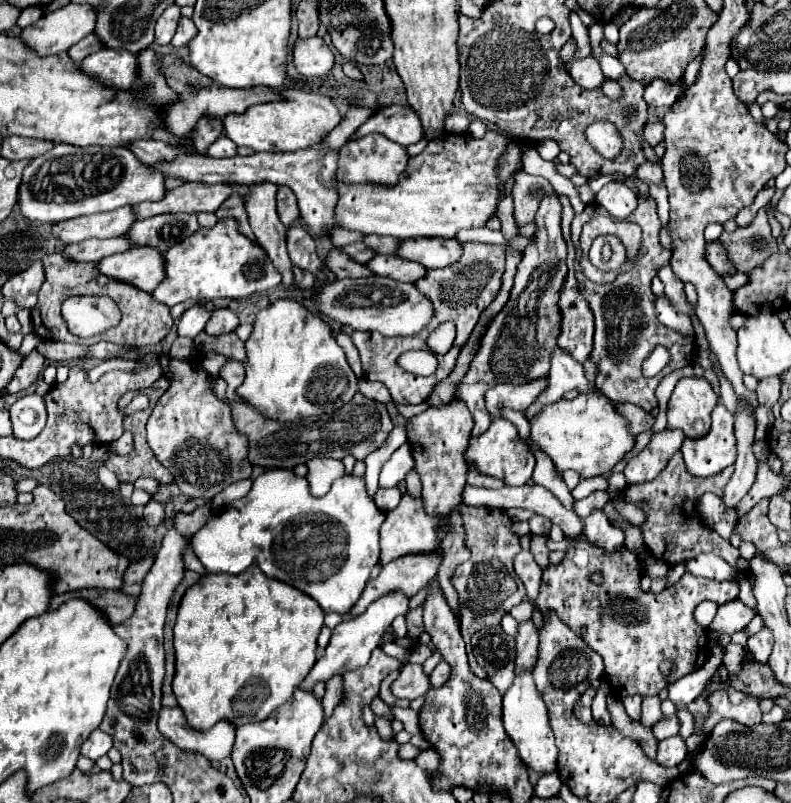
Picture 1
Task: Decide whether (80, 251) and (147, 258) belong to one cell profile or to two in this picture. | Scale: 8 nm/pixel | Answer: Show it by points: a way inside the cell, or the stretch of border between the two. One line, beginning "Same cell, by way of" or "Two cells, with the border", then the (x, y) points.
Two cells, with the border (98, 263), (102, 261), (104, 257), (109, 257), (111, 254), (126, 252), (127, 250), (132, 249), (133, 246)

